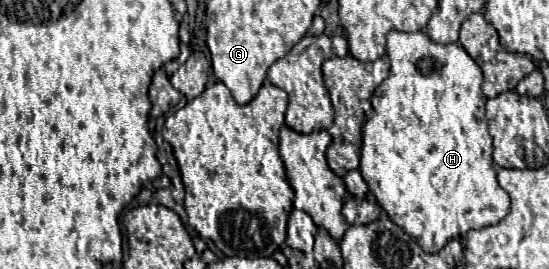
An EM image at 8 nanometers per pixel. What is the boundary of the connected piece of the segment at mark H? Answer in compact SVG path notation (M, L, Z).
M389 31L387 57L391 71L371 97L375 113L363 125L359 171L389 219L403 227L427 253L437 253L447 241L463 239L469 229L497 223L507 215L511 205L493 169L493 143L487 131L485 99L481 93L483 71L459 43L439 45L423 31Z

